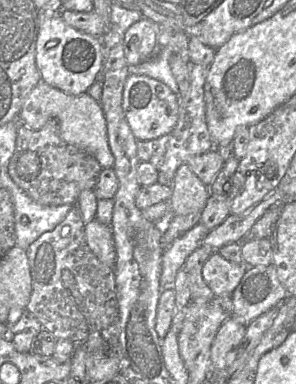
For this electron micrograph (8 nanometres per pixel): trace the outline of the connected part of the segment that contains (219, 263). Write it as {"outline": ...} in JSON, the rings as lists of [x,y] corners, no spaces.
{"outline":[[[214,252],[205,262],[203,278],[215,296],[232,295],[247,271],[247,265],[236,264]]]}

